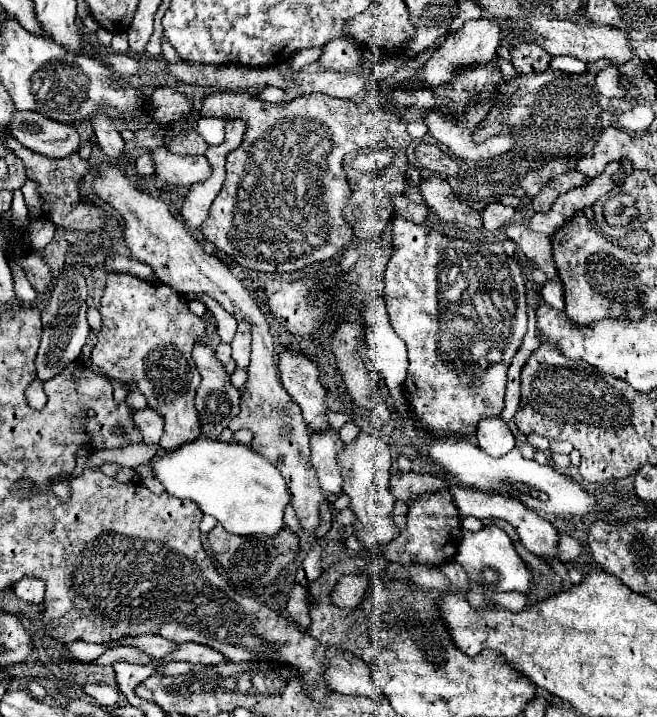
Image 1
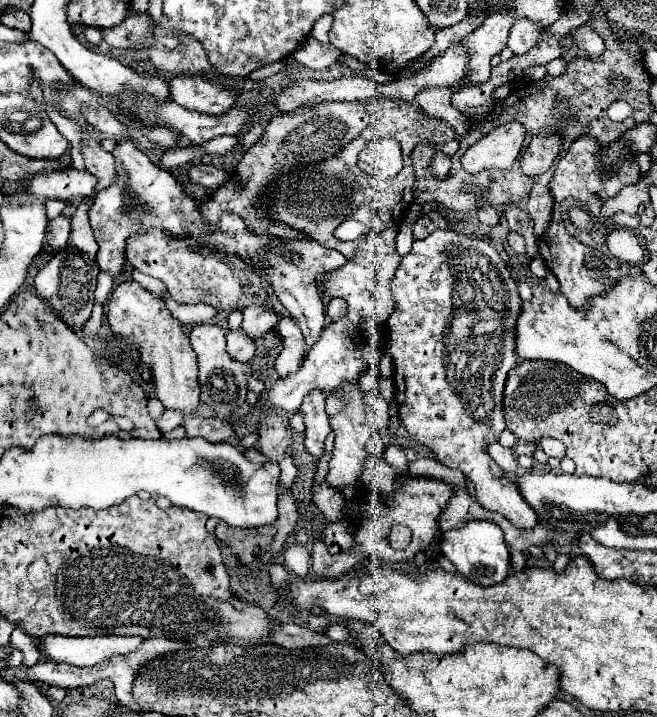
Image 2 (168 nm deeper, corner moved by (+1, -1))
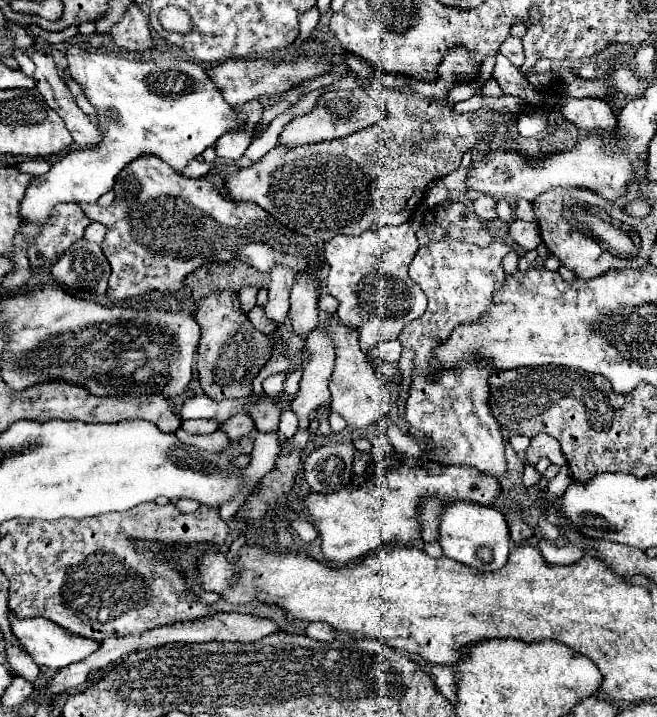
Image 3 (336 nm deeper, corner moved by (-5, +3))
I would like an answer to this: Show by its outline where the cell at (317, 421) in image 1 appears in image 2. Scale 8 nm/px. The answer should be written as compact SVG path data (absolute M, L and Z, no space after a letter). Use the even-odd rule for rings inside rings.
M284 316L276 324L276 330L282 336L282 350L276 358L276 372L280 378L286 378L300 368L300 360L304 358L306 344L304 344L304 336L300 328L290 316Z

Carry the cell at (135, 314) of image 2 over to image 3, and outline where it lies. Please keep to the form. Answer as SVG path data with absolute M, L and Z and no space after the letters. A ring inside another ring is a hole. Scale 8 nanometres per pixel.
M246 414L234 416L234 418L230 418L228 422L224 422L224 424L220 426L220 430L222 430L230 440L238 440L238 438L246 436L252 428L254 428L254 420L252 420L250 416L246 416Z

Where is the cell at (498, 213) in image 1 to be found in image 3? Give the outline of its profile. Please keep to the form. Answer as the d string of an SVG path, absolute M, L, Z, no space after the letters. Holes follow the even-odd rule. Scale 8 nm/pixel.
M483 195L478 200L474 200L474 208L482 220L496 218L496 200L490 196Z

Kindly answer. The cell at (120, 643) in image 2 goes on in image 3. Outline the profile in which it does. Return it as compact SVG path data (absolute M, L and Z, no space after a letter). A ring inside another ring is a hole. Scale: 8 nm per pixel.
M10 618L12 622L12 632L18 636L20 644L26 648L26 652L34 658L34 662L38 666L48 666L52 670L60 670L68 664L74 664L74 662L80 662L84 660L86 656L90 656L92 652L96 652L100 648L100 642L96 640L90 640L90 638L82 638L82 636L76 636L72 632L68 632L66 628L46 620L46 618L30 618L30 620L18 620L18 618Z

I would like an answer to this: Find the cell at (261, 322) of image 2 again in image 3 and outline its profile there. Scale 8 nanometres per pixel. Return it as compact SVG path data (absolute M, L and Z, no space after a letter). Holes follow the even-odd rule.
M274 268L270 272L268 286L268 304L264 306L264 314L278 326L284 326L284 320L290 310L290 288L294 284L294 276L286 272L286 268Z

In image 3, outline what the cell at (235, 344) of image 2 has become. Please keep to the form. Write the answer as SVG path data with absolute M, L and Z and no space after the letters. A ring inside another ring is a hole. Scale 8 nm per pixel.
M256 306L256 308L252 308L252 310L248 312L248 320L250 320L250 324L252 324L258 332L262 332L262 334L268 336L268 338L272 338L272 334L278 330L278 328L274 328L272 320L266 320L266 316L262 316L262 308L260 308L260 306Z

